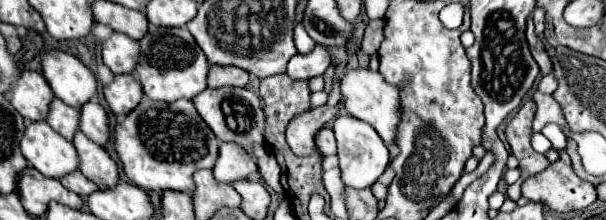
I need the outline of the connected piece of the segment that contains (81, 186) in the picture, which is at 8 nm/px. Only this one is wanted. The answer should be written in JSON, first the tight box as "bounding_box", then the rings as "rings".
{"bounding_box":[59,171,99,197],"rings":[[[73,171],[73,173],[69,173],[69,175],[63,175],[59,181],[61,181],[63,187],[71,189],[73,193],[77,193],[77,195],[81,195],[81,197],[87,197],[87,195],[91,195],[93,191],[99,189],[99,187],[97,187],[93,181],[89,181],[81,171]]]}

